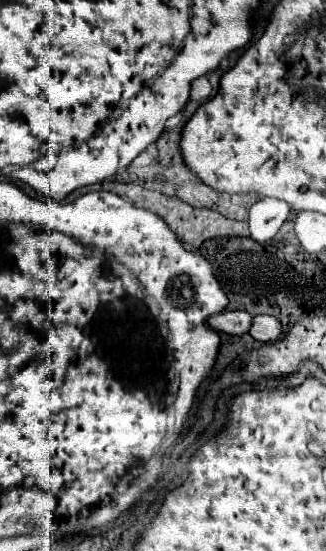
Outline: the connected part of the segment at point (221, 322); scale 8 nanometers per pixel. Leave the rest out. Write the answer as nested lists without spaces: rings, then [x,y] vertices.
[[[225,311],[219,315],[213,315],[209,319],[209,325],[217,331],[225,331],[229,335],[245,335],[251,329],[251,319],[253,315],[249,315],[247,311]]]

